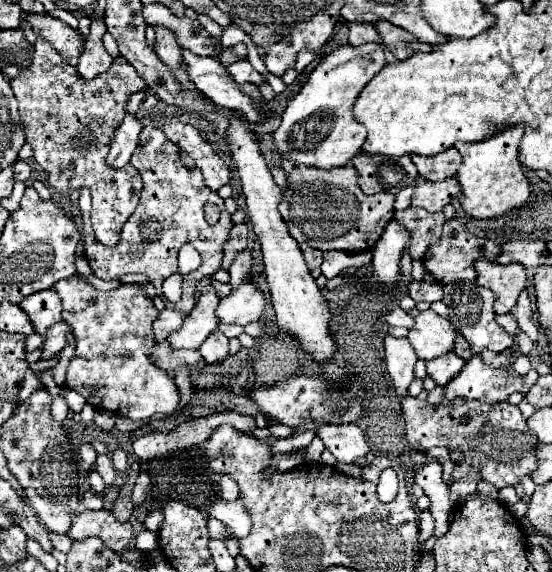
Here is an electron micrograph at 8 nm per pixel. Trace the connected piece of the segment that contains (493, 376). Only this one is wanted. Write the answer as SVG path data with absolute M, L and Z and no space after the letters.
M473 356L463 370L443 386L445 392L441 404L447 404L455 398L481 400L487 404L505 402L509 394L519 392L521 386L523 378L513 372L513 366L493 368L487 366L479 356Z

